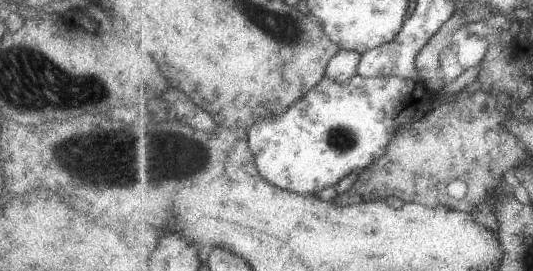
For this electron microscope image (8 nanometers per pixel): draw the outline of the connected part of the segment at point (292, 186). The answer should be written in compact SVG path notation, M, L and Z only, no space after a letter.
M357 74L345 83L325 76L321 83L317 83L285 113L261 117L251 125L249 145L255 153L262 177L276 187L298 194L316 194L328 187L335 187L353 172L362 172L387 153L391 141L397 137L397 131L409 123L416 104L424 100L423 95L427 97L424 89L420 79L401 79L393 75L367 79Z

